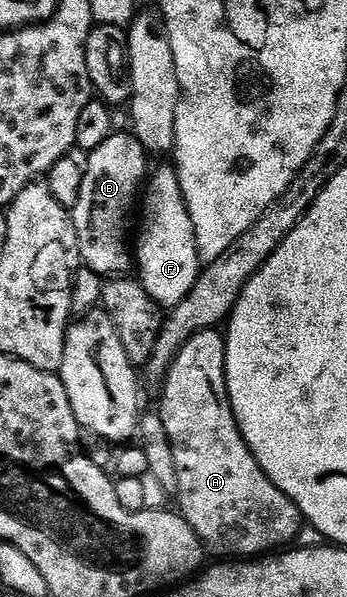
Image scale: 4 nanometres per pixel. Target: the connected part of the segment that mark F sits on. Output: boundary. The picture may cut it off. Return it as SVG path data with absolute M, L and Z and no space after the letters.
M173 165L162 166L149 175L140 202L140 218L141 214L142 227L136 230L137 281L157 306L173 308L192 292L200 273L196 228Z

